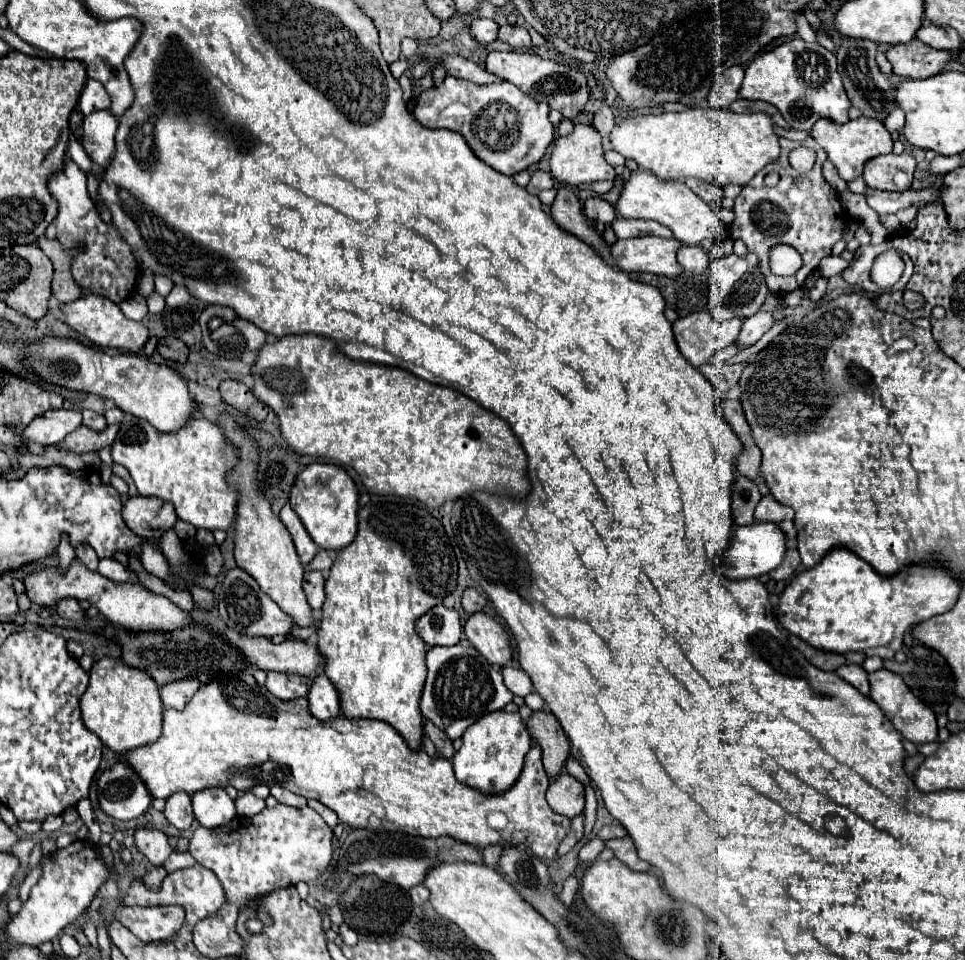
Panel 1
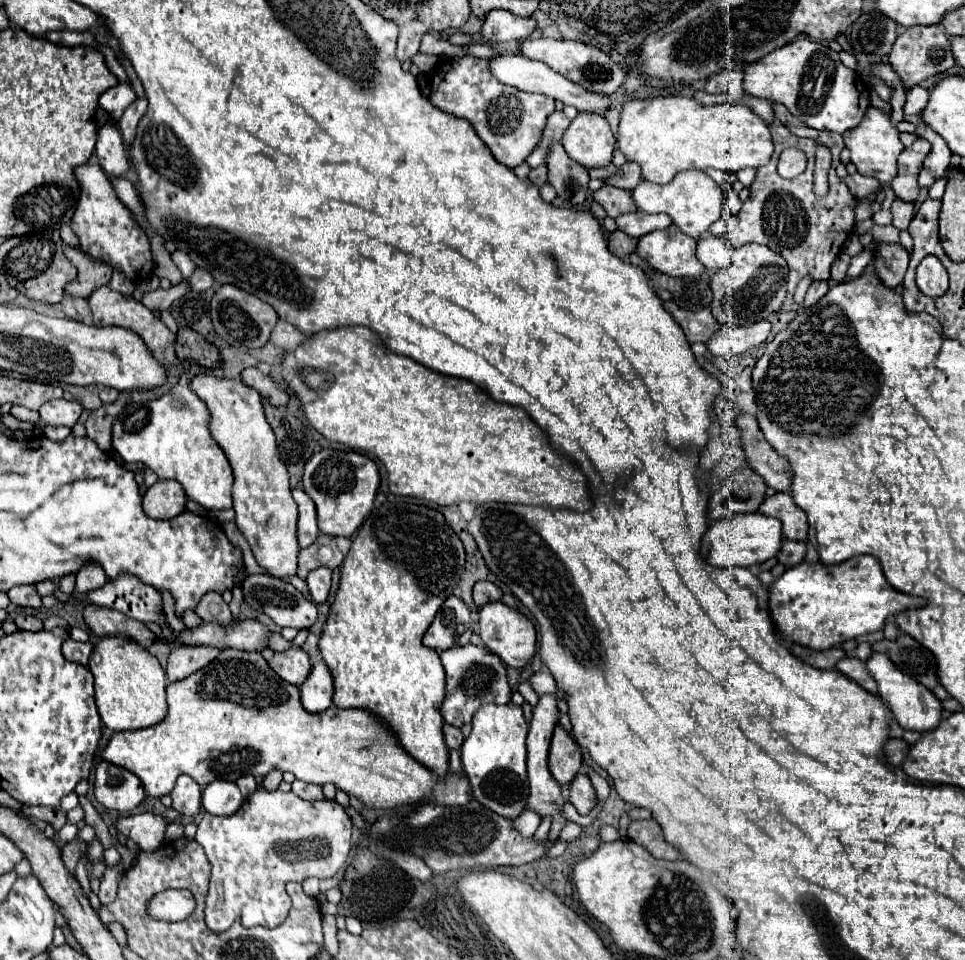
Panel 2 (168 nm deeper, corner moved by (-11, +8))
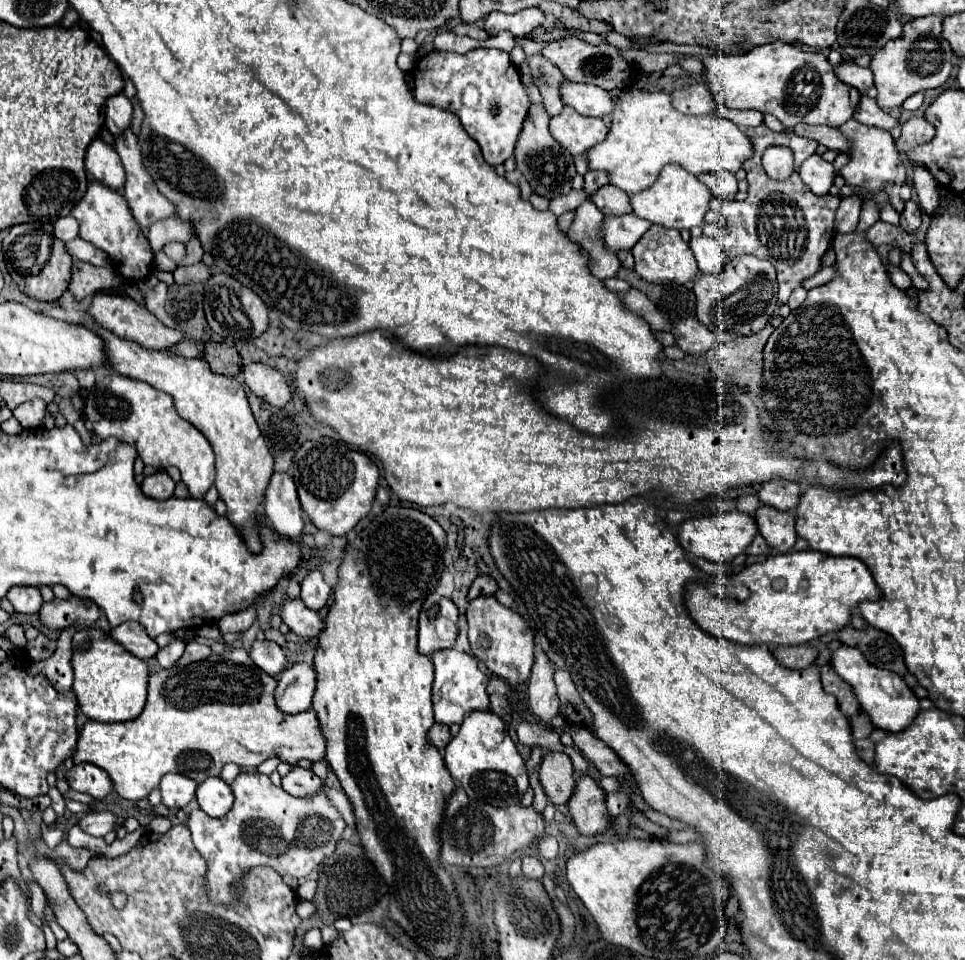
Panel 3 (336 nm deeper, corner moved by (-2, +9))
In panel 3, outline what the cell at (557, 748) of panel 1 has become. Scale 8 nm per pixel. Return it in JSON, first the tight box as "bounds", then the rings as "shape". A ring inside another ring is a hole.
{"bounds":[539,752,575,806],"shape":[[[549,752],[543,756],[541,768],[539,768],[539,780],[547,794],[547,798],[555,806],[563,806],[569,802],[573,788],[575,788],[575,776],[573,776],[573,764],[567,754],[561,752]]]}

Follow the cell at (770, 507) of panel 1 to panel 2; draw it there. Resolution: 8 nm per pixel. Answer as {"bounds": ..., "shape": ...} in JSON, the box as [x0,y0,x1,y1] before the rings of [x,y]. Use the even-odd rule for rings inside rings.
{"bounds":[758,493,808,541],"shape":[[[776,493],[772,497],[766,497],[766,501],[760,505],[758,509],[762,515],[770,515],[782,521],[782,533],[786,539],[794,539],[794,541],[806,541],[808,535],[808,521],[804,511],[800,511],[800,507],[796,507],[796,503],[792,501],[790,493]]]}

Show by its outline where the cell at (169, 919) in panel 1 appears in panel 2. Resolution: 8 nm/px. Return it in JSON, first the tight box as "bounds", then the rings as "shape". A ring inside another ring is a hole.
{"bounds":[148,889,196,921],"shape":[[[170,889],[154,895],[148,901],[148,915],[160,921],[184,921],[196,909],[196,899],[188,889]]]}

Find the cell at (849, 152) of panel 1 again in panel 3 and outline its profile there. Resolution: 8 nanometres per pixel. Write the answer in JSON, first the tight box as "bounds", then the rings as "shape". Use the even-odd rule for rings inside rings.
{"bounds":[839,118,907,232],"shape":[[[855,118],[847,120],[843,126],[839,126],[839,130],[851,138],[853,148],[851,148],[851,162],[847,166],[843,166],[839,170],[839,176],[845,180],[847,186],[855,188],[855,194],[861,198],[861,222],[857,226],[857,232],[865,232],[867,228],[871,228],[877,220],[879,220],[879,206],[875,196],[879,192],[885,192],[891,200],[891,204],[899,210],[903,210],[903,202],[899,198],[899,188],[907,182],[907,172],[905,172],[905,162],[901,158],[901,154],[895,148],[895,142],[891,138],[891,134],[887,130],[881,128],[873,128],[873,126],[865,126],[861,122],[857,122]]]}

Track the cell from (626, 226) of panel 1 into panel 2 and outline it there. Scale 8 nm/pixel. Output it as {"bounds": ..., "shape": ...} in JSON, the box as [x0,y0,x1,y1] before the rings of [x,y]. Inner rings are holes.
{"bounds":[618,211,672,237],"shape":[[[634,211],[618,217],[618,229],[624,231],[630,237],[642,237],[654,229],[666,229],[672,225],[672,219],[668,215],[652,215],[644,211]]]}

